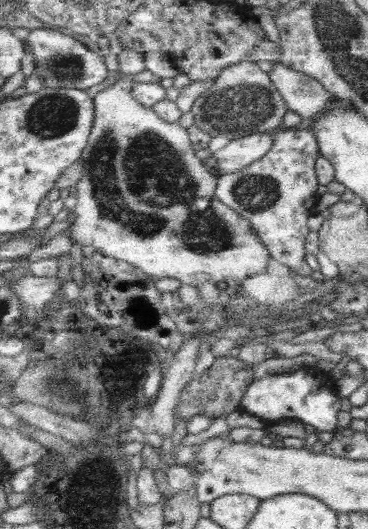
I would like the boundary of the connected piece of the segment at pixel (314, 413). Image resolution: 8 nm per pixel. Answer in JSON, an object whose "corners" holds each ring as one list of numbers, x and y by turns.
{"corners":[[308,369,298,370,294,373,268,373,254,380,242,399,244,410,266,421,280,421,296,419,314,427,318,432,336,433,338,427,338,413,342,409,341,398,336,390,336,381,328,374]]}

